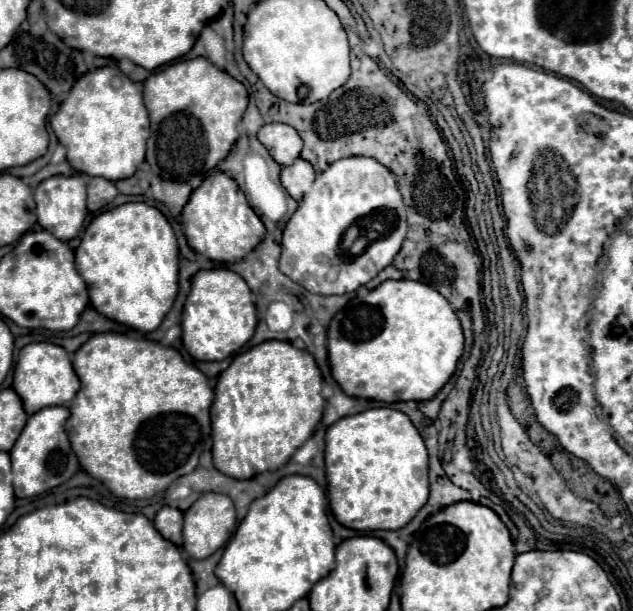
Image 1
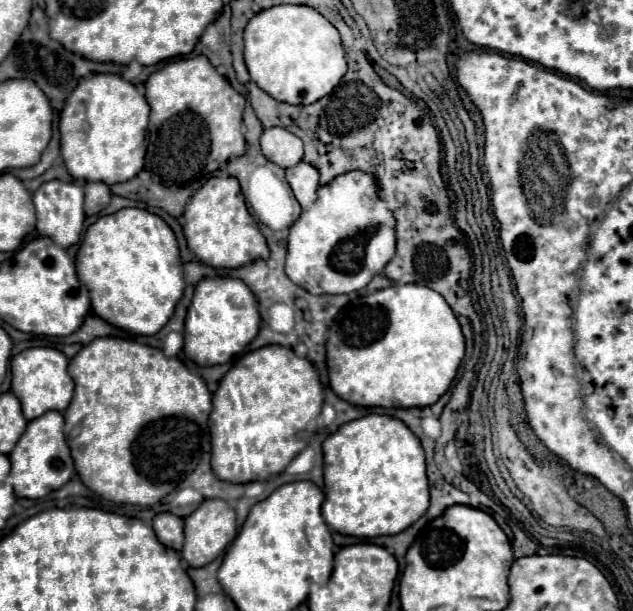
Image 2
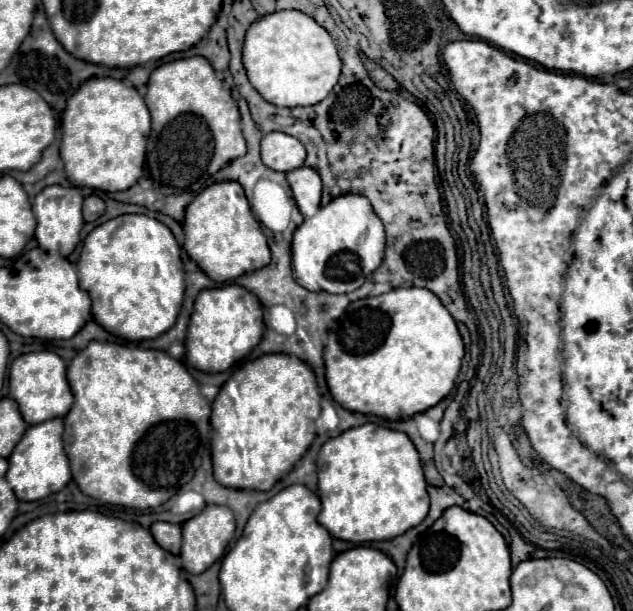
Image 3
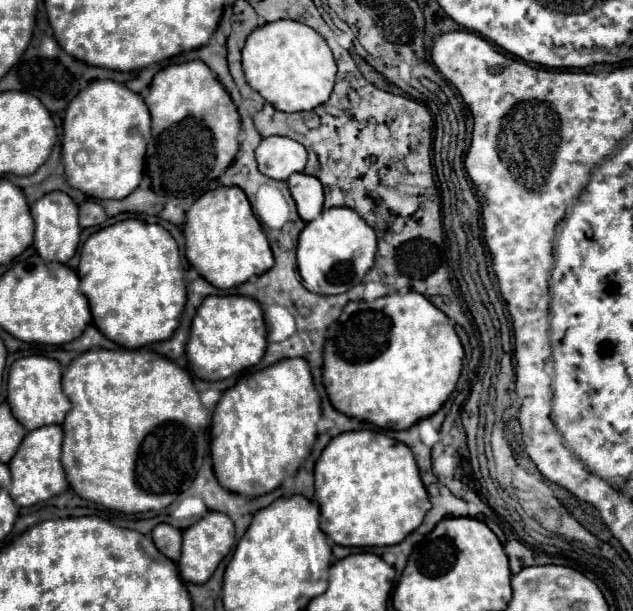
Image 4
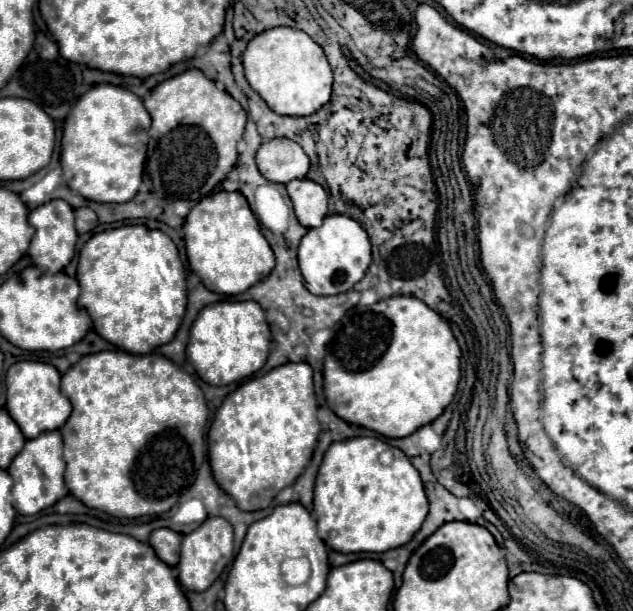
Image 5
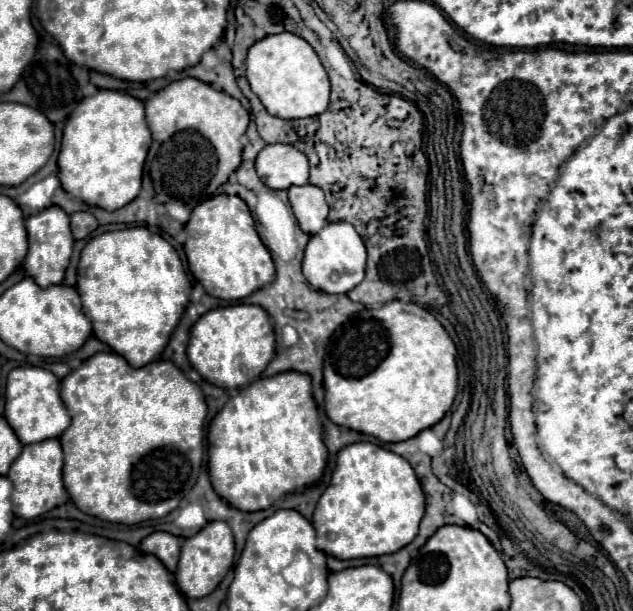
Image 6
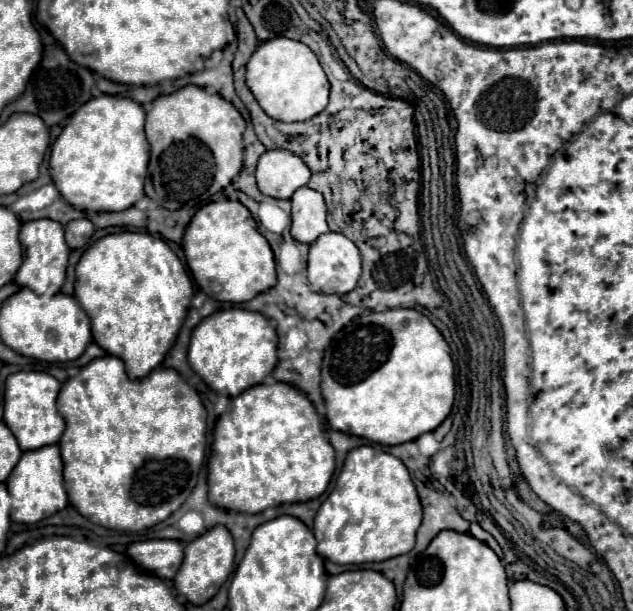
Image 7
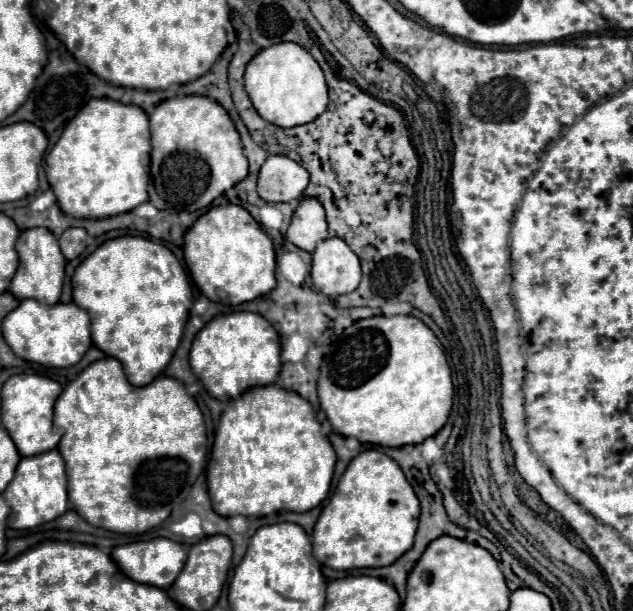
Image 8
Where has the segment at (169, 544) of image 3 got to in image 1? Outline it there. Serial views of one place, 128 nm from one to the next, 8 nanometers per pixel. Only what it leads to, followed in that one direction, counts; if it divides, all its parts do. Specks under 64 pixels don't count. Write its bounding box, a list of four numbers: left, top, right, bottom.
[154,506,182,546]

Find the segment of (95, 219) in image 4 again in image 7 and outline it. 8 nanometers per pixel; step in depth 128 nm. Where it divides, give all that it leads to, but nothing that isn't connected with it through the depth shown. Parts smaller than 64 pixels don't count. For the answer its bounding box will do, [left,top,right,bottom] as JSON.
[64,218,94,250]

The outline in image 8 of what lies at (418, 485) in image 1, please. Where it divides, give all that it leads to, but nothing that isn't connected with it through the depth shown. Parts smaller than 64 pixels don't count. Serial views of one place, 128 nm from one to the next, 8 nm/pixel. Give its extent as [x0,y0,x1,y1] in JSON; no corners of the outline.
[312,450,420,570]

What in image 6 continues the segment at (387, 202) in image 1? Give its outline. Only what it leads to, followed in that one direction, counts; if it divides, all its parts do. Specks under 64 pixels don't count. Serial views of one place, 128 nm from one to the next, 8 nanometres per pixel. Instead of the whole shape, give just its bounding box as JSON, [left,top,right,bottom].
[302,222,366,294]

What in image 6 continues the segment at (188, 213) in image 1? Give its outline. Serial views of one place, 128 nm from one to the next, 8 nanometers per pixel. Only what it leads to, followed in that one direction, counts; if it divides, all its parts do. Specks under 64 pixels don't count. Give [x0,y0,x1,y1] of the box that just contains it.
[184,194,276,300]

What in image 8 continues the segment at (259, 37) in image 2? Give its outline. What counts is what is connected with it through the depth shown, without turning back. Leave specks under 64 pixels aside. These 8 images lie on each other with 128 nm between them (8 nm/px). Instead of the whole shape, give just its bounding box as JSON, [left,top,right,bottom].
[244,42,328,128]

